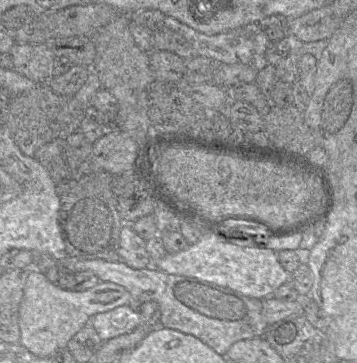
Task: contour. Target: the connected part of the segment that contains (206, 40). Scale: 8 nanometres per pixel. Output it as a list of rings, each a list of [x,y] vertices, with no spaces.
[[[165,16],[164,27],[183,36],[194,48],[198,56],[214,59],[220,64],[244,64],[256,71],[262,70],[268,64],[265,51],[270,42],[256,23],[216,35],[207,35],[194,30],[173,17]]]

